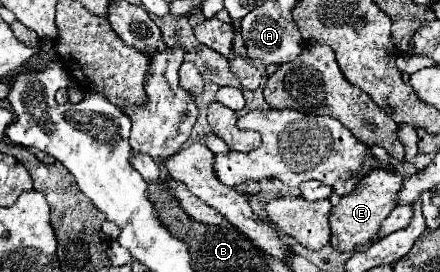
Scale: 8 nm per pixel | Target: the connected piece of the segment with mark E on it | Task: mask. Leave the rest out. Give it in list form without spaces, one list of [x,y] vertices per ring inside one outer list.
[[[371,170],[369,176],[363,178],[363,182],[357,186],[357,190],[349,196],[343,196],[341,202],[331,210],[331,246],[339,252],[353,252],[375,242],[379,236],[379,226],[383,224],[387,214],[397,206],[397,194],[403,188],[403,180],[405,176],[397,170]]]

